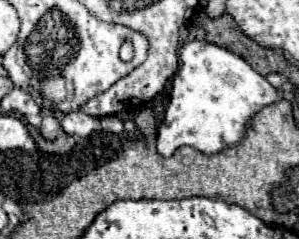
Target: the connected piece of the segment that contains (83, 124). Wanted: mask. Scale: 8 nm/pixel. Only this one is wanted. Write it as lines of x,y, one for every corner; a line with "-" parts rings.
52,109
52,117
58,119
60,127
68,133
68,135
76,135
76,137
88,137
92,131
96,131
100,127
100,121
96,117
90,117
82,111
72,111
72,113
62,113
60,109

